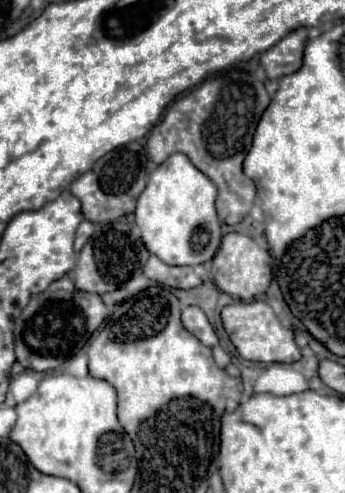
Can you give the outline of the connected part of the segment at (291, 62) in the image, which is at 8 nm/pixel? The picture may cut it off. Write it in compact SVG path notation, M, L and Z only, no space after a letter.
M296 29L280 43L262 53L260 65L266 69L268 79L280 79L284 75L296 73L302 63L304 43L308 41L308 29Z

